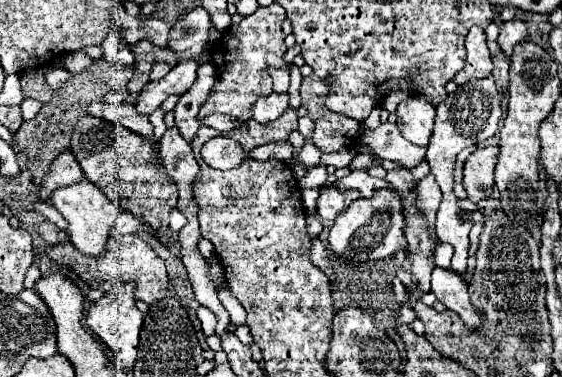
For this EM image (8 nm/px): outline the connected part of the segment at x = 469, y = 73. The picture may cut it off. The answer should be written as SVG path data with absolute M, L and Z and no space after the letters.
M473 27L467 33L465 47L467 47L467 65L465 65L465 69L461 69L455 75L453 81L457 85L463 85L463 83L467 83L471 79L489 77L491 75L491 69L493 69L493 61L491 61L489 49L487 49L485 31L481 27Z

